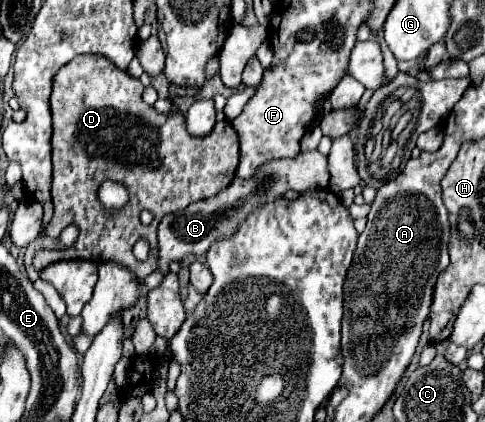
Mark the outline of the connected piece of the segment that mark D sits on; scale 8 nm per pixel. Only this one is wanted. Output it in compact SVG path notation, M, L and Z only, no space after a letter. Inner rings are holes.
M78 54L72 58L66 66L62 66L54 80L52 80L52 94L50 94L50 112L52 112L52 202L54 202L54 216L48 222L44 234L48 238L56 238L60 230L68 224L76 224L80 228L80 236L74 246L52 252L52 250L38 250L32 258L34 270L44 270L44 266L60 260L90 260L90 262L116 262L122 268L130 270L138 276L138 280L144 280L148 274L154 272L154 254L156 254L156 228L162 216L170 212L178 212L186 208L190 202L210 198L224 190L238 168L238 136L232 130L232 124L228 120L218 120L212 134L196 140L190 138L186 132L184 116L176 110L170 110L168 114L156 112L152 106L148 106L142 100L144 86L138 78L132 78L126 70L120 70L112 60L98 56L98 54ZM162 134L162 150L154 150L154 138L160 138ZM102 180L114 180L122 182L128 188L130 200L126 204L126 210L118 210L112 216L102 216L100 208L96 208L96 186ZM150 210L154 220L148 226L142 226L140 212ZM138 240L150 242L150 254L148 260L140 262L132 254L132 246Z

